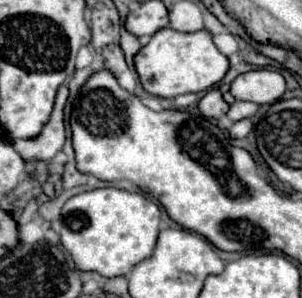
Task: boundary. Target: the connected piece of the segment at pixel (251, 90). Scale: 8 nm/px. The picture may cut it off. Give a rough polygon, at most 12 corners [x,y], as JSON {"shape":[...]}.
{"shape":[[255,69],[231,83],[231,95],[259,105],[285,93],[277,71]]}

